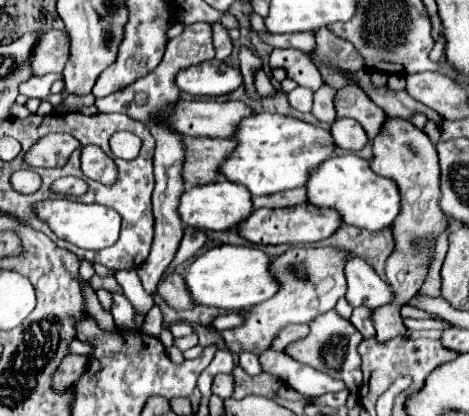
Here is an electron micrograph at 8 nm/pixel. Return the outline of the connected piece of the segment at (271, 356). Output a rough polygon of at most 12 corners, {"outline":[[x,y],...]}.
{"outline":[[283,351],[259,355],[265,373],[307,397],[347,389]]}

